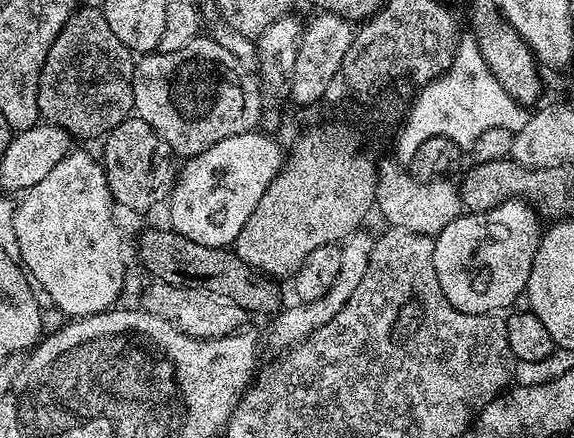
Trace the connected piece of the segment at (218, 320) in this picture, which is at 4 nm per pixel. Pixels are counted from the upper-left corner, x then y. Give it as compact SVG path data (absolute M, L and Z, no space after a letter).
M152 281L150 285L144 288L138 305L145 312L167 320L169 324L179 329L185 336L200 339L229 337L248 325L249 315L247 311L242 310L237 304L233 304L233 300L228 300L226 296L217 296L217 292L205 292L201 288L189 288L188 286L170 286L164 282L156 281Z

